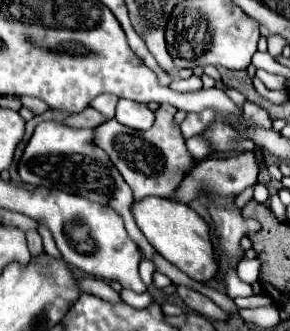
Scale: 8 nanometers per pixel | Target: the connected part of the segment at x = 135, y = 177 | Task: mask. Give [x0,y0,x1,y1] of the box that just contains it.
[95,104,195,200]

